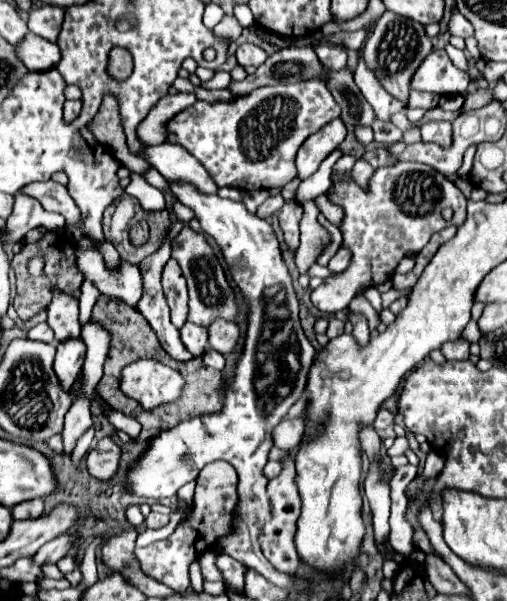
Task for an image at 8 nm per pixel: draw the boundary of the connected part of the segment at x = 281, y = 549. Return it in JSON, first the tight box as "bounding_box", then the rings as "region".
{"bounding_box":[260,452,300,576],"region":[[[286,452],[282,458],[282,472],[272,478],[268,482],[268,498],[270,498],[270,520],[264,528],[264,532],[260,534],[260,548],[262,548],[262,554],[266,556],[266,560],[280,572],[284,574],[290,574],[294,576],[298,566],[300,566],[300,560],[298,560],[298,554],[296,554],[296,548],[294,548],[294,532],[296,532],[296,520],[300,516],[300,498],[298,498],[298,490],[294,486],[294,460],[290,458],[290,452]]]}

